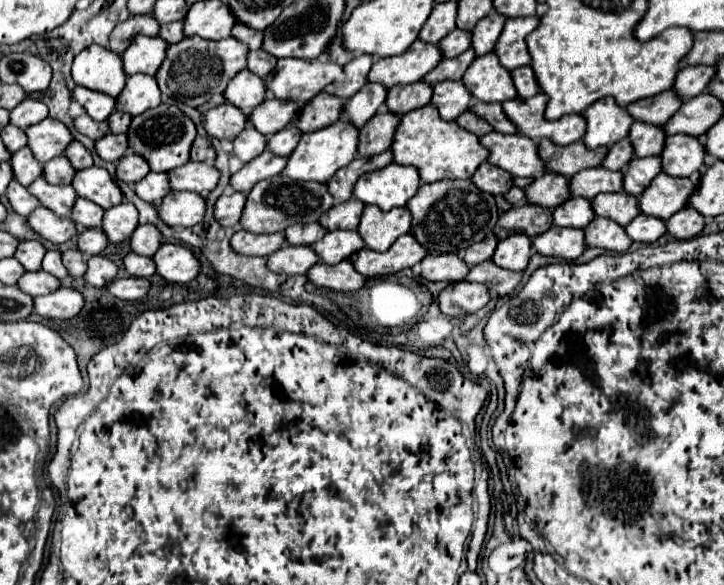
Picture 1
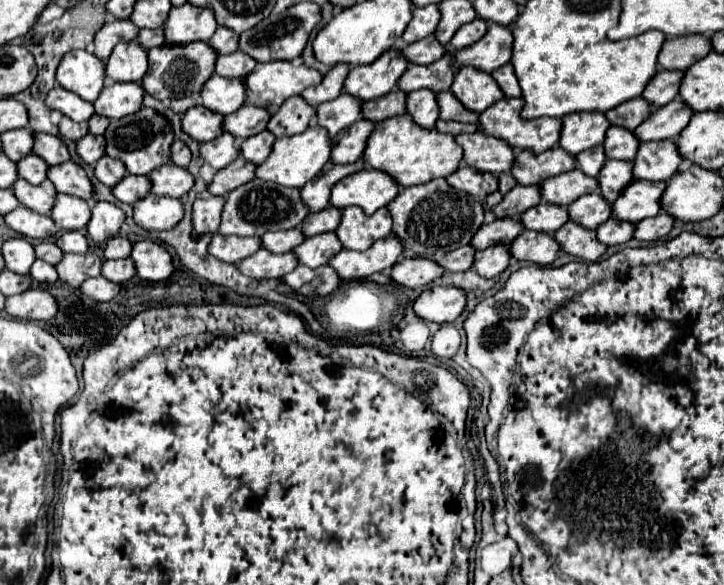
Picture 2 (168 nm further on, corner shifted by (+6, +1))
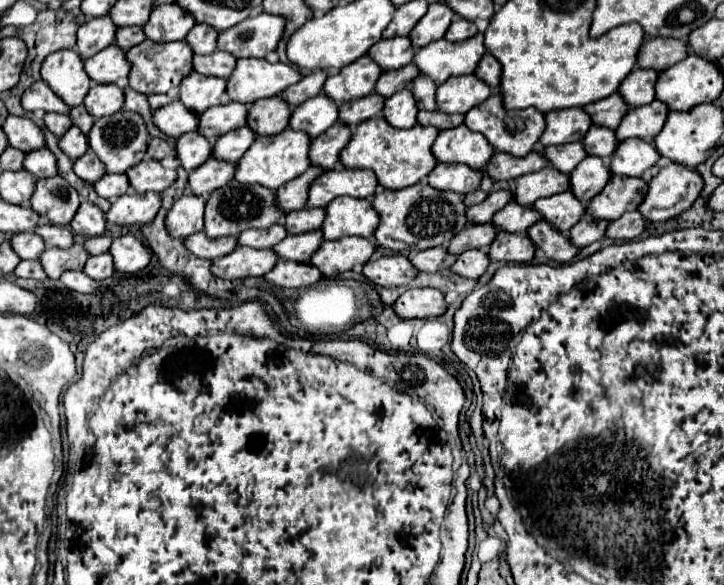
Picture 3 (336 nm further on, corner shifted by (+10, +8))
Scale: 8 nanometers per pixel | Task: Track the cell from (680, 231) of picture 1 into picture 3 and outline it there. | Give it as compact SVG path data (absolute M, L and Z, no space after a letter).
M631 211L631 213L625 213L619 219L611 221L605 231L605 237L613 239L613 241L631 241L631 239L639 237L643 233L643 229L645 229L645 219L641 217L641 213Z

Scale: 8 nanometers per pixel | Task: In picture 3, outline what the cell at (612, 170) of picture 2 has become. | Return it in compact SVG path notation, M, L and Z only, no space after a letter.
M585 157L571 173L569 173L569 183L571 183L571 191L573 195L581 201L587 203L593 195L597 195L597 191L601 191L601 187L605 187L607 179L609 179L609 169L603 163L603 159L597 157Z

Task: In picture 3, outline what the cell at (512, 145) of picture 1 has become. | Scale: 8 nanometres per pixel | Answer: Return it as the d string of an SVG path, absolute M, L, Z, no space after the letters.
M465 125L439 131L433 147L433 157L443 163L465 163L471 169L481 169L495 151L485 143L483 135L469 131Z

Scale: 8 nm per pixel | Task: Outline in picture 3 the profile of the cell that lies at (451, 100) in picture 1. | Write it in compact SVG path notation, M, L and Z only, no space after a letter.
M403 89L389 97L383 105L381 115L397 129L409 129L417 123L417 105L413 103L413 95L409 89Z

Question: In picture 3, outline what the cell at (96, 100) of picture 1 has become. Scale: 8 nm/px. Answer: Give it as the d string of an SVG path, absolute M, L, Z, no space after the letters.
M35 81L29 89L23 91L21 107L25 111L43 109L45 113L49 113L49 111L65 113L65 115L69 113L69 107L65 107L65 103L61 103L61 99L57 99L57 95L53 95L53 91L45 85L45 81Z

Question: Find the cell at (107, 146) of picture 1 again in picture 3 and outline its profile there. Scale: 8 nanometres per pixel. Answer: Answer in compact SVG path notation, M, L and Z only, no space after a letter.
M71 127L61 139L59 139L59 147L61 151L71 159L79 159L81 155L85 155L85 151L89 149L89 145L85 143L85 135L81 135L81 131L77 131L77 127Z

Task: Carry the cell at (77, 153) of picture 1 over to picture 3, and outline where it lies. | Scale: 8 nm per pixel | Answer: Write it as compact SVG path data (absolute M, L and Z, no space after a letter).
M9 115L1 129L5 131L9 145L19 151L33 151L45 147L45 137L31 119Z

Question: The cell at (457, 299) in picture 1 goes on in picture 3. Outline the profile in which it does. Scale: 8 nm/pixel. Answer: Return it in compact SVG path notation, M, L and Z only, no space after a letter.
M407 289L395 303L393 311L401 319L433 319L447 309L441 291L433 289Z

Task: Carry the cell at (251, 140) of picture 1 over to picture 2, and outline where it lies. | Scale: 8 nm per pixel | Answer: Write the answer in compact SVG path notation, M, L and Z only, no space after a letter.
M229 132L221 134L211 142L201 144L201 158L217 170L231 164L237 156L239 156L239 144L237 144L237 138L233 138L233 134Z

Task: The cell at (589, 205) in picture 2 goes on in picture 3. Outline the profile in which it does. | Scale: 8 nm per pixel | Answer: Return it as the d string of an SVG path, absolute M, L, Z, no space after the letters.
M571 191L537 199L531 207L541 215L543 221L547 221L553 229L557 229L563 235L585 213L585 205L581 205Z

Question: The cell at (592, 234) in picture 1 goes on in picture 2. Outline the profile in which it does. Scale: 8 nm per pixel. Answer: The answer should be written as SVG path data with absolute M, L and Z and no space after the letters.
M571 220L561 230L557 230L553 236L557 238L557 242L561 242L561 248L567 254L579 256L581 260L595 262L607 252L607 246L597 240L595 230L583 228L577 222L571 222Z

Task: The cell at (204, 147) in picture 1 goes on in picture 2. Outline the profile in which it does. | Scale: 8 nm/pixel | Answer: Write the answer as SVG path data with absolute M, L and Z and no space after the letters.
M175 140L173 146L171 146L171 152L173 152L173 164L177 164L177 166L189 166L189 162L191 162L191 150L187 148L185 142Z

